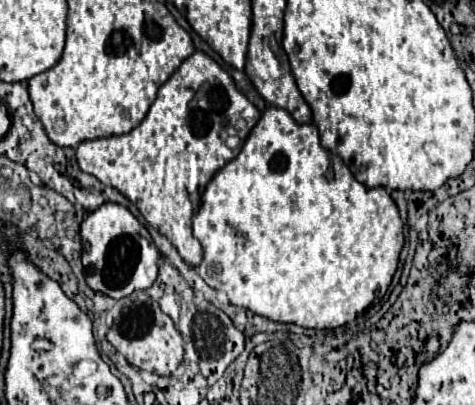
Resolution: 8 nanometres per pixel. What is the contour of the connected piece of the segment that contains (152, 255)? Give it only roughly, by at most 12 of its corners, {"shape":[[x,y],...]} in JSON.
{"shape":[[122,204],[80,226],[86,284],[114,300],[158,276],[148,230]]}

